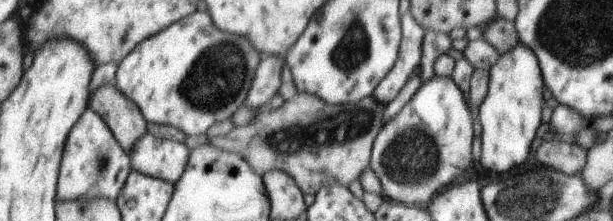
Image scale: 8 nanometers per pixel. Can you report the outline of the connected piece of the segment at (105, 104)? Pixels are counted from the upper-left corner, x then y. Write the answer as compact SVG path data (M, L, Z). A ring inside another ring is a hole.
M104 85L90 95L90 108L110 125L115 139L130 156L132 147L148 133L147 119L115 85Z

